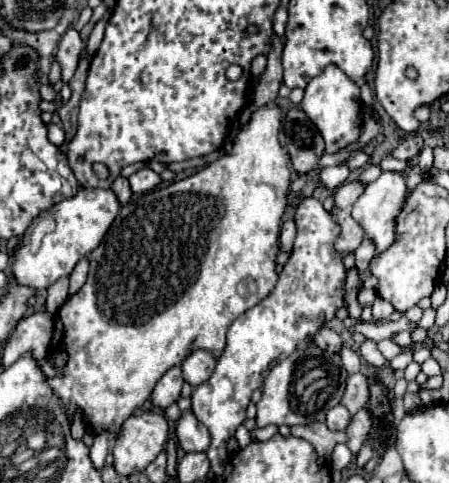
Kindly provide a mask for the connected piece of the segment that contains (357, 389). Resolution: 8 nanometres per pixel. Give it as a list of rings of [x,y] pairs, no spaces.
[[[354,373],[348,379],[346,393],[342,397],[342,405],[354,415],[358,409],[362,409],[370,401],[370,381],[364,373]]]

